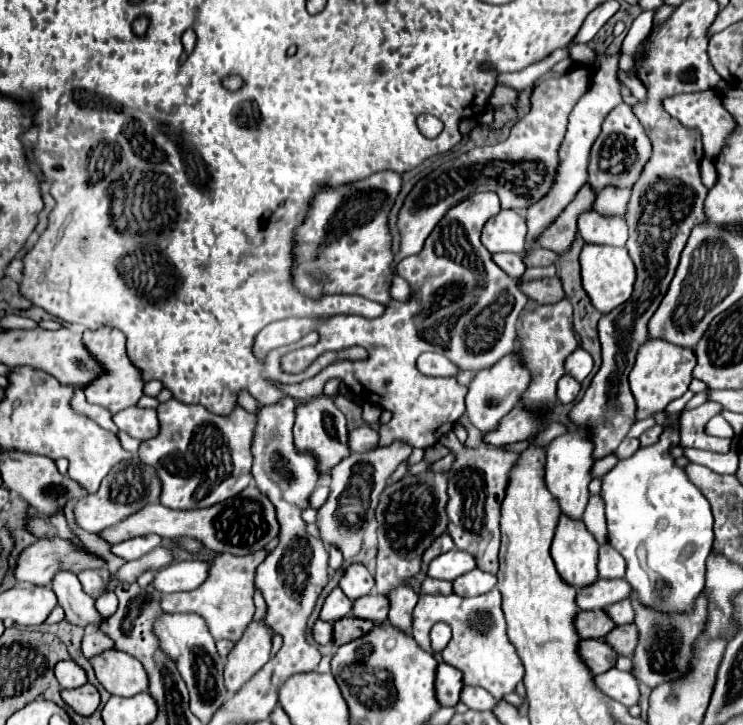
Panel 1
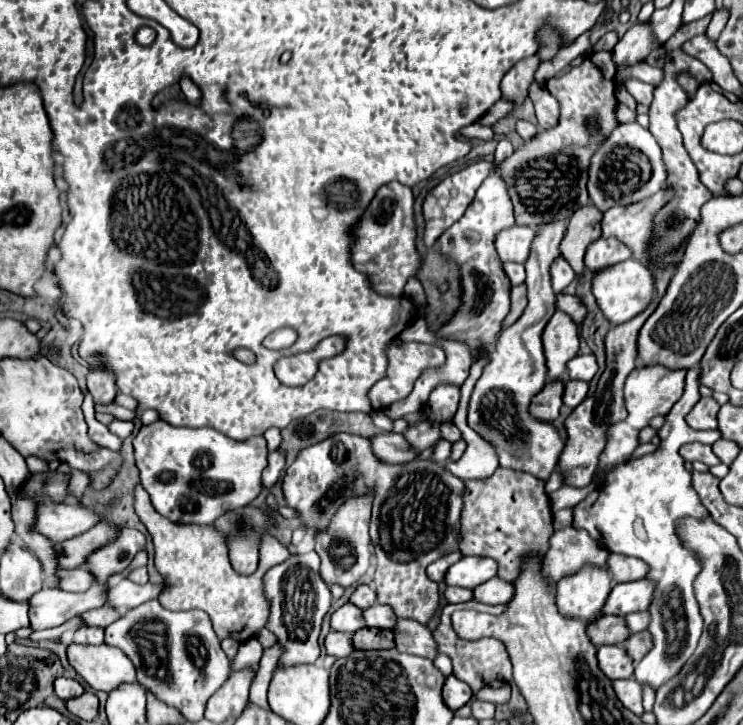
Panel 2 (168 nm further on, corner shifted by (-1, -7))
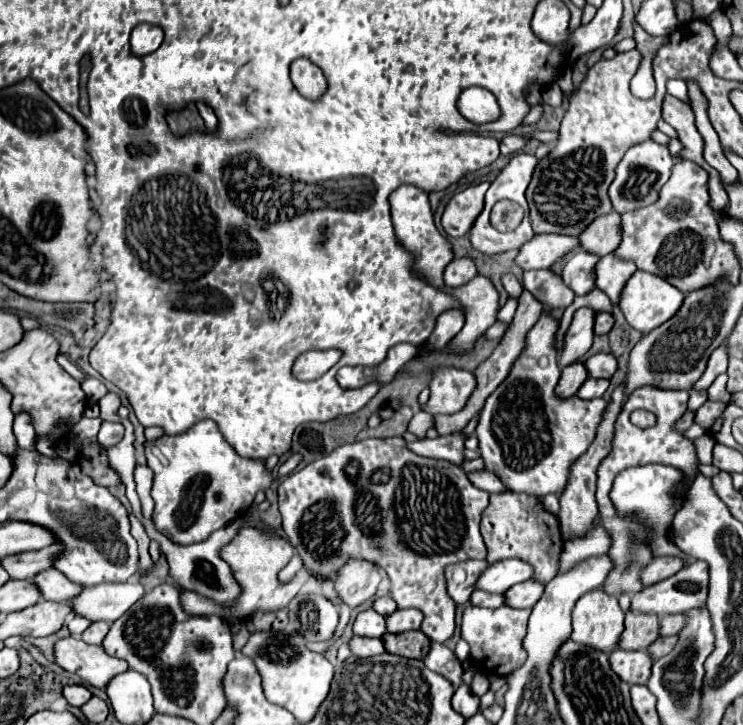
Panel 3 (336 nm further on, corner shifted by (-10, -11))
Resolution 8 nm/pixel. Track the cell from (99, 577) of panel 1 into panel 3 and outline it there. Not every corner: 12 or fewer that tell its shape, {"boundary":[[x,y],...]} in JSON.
{"boundary":[[41,571],[35,583],[47,601],[69,603],[85,587],[61,571]]}

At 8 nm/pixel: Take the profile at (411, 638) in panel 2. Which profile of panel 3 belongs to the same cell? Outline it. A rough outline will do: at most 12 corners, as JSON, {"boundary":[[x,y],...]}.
{"boundary":[[431,641],[425,665],[461,683],[463,665],[443,643]]}

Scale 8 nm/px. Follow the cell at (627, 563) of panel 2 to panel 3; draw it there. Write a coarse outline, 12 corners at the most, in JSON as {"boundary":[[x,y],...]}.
{"boundary":[[657,557],[639,579],[647,585],[675,575],[683,569],[677,557]]}

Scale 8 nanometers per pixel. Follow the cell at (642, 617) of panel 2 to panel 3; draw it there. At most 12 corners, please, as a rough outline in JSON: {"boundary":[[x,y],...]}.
{"boundary":[[683,615],[659,619],[659,635],[677,635],[683,627]]}

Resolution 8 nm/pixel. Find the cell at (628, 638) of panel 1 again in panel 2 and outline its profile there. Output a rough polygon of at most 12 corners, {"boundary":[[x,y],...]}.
{"boundary":[[650,631],[632,633],[624,649],[638,661],[652,649]]}

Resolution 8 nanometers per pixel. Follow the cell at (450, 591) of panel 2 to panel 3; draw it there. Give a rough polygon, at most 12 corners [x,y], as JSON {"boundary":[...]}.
{"boundary":[[475,589],[469,603],[479,607],[501,607],[503,595]]}

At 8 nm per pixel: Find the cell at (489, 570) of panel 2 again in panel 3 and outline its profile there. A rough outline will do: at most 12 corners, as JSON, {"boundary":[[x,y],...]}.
{"boundary":[[521,559],[487,565],[477,587],[505,593],[531,579],[533,569]]}

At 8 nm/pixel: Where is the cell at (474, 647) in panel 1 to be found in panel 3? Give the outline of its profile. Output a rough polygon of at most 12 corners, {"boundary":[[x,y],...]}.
{"boundary":[[467,605],[473,665],[505,677],[527,661],[531,609]]}

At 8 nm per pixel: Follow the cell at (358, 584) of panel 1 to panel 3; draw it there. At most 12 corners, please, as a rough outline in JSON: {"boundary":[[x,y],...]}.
{"boundary":[[389,595],[373,601],[373,609],[389,615],[397,605]]}

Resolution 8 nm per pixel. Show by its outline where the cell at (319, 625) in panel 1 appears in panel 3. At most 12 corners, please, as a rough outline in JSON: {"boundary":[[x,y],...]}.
{"boundary":[[353,637],[349,649],[357,659],[381,655],[381,639]]}

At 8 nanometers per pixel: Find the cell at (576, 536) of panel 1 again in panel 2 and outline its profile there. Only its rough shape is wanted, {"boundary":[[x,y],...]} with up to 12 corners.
{"boundary":[[586,567],[562,579],[556,605],[586,625],[602,617],[610,575]]}

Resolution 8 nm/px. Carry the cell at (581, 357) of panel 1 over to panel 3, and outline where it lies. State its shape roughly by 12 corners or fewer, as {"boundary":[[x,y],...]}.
{"boundary":[[597,353],[585,365],[589,377],[611,379],[617,361],[611,353]]}

